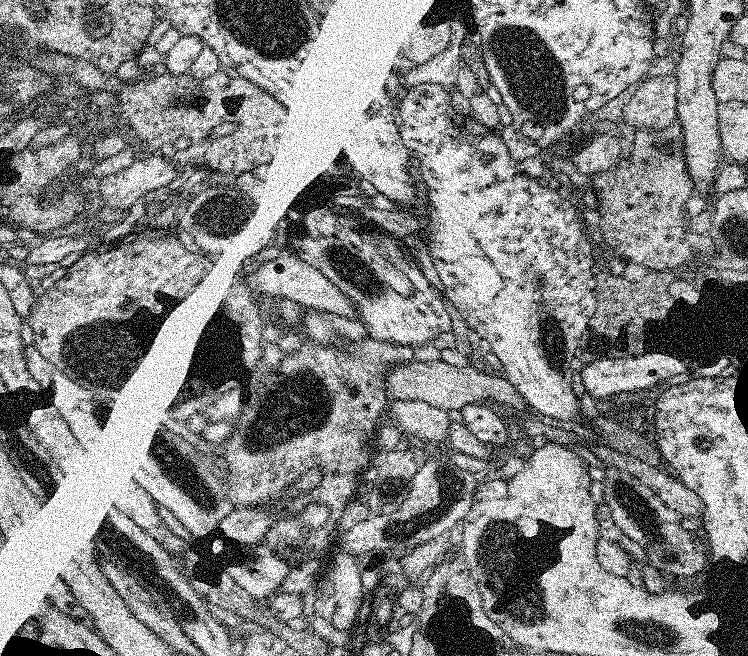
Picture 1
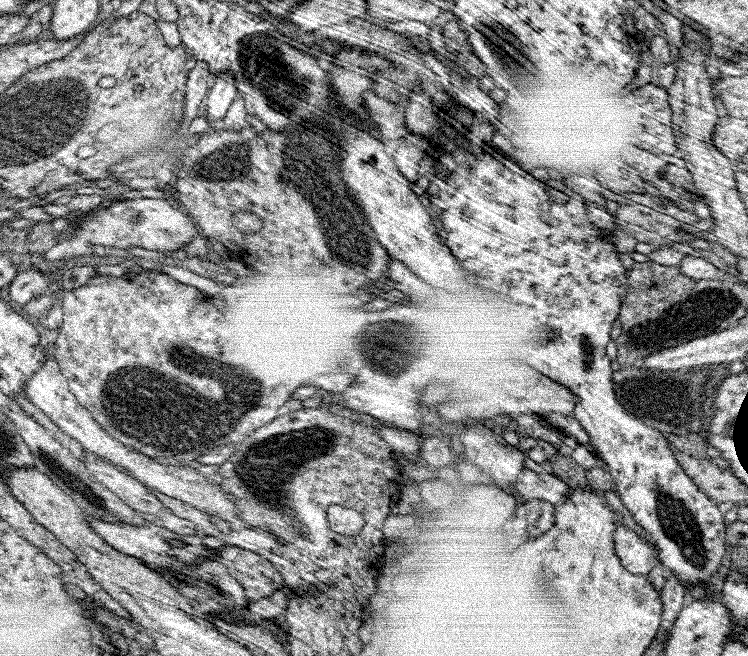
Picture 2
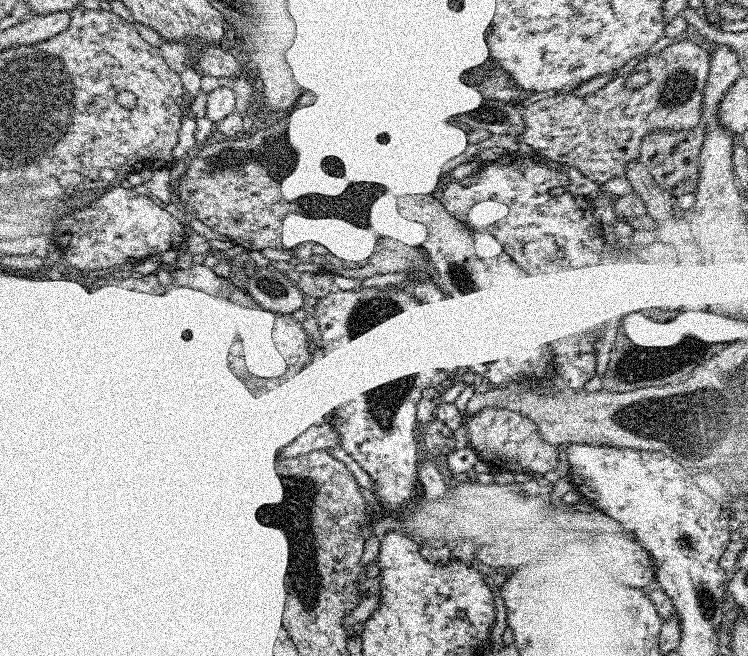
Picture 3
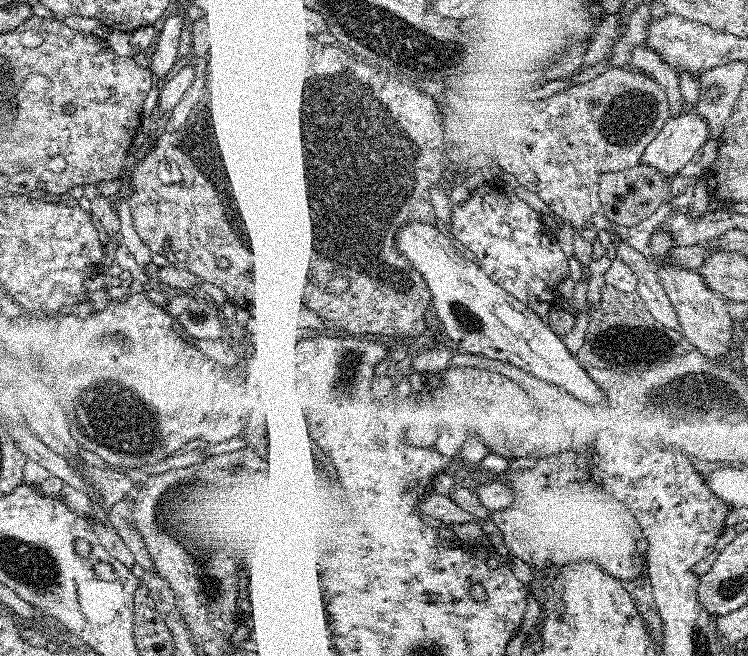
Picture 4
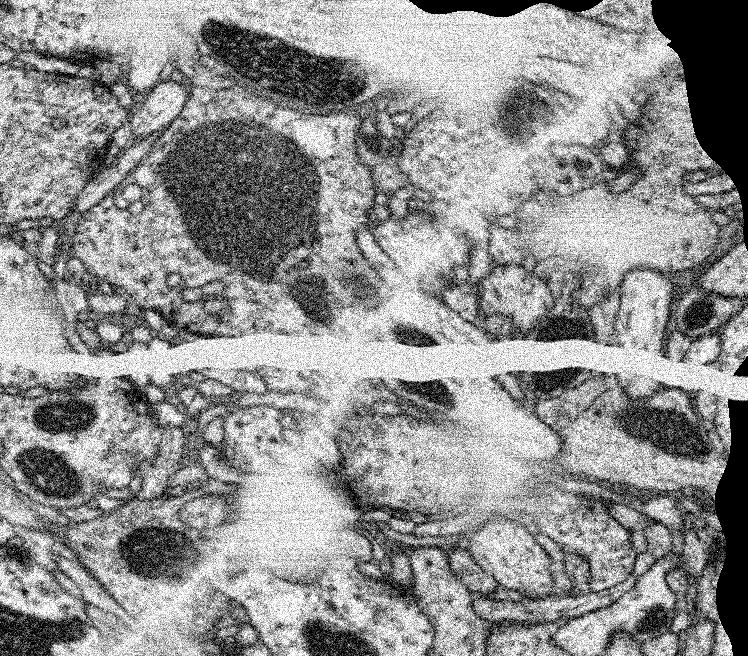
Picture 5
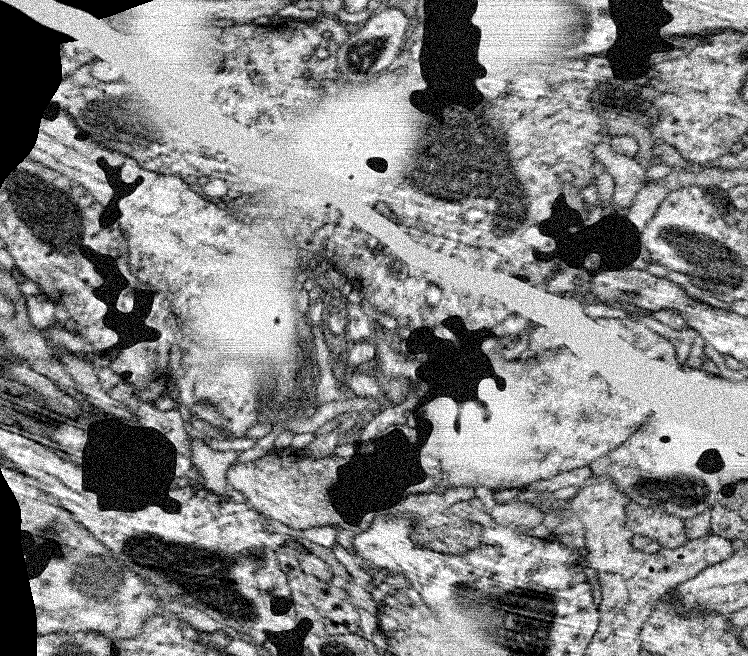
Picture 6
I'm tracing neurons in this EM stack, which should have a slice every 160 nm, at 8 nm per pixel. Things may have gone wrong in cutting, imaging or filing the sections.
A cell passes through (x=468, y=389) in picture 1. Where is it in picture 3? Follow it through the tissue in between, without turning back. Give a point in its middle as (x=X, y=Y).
(x=694, y=422)

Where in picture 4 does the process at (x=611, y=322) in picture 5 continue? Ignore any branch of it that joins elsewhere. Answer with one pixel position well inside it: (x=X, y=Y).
(x=654, y=296)

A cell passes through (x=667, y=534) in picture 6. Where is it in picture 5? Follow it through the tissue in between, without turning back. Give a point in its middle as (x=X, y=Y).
(x=462, y=565)

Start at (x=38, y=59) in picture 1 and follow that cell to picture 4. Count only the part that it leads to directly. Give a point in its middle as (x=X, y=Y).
(x=337, y=160)

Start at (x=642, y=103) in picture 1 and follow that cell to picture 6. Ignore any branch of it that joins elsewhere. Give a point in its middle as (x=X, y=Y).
(x=701, y=92)

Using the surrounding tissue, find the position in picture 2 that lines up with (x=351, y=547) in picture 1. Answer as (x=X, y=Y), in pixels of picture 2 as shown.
(x=389, y=566)

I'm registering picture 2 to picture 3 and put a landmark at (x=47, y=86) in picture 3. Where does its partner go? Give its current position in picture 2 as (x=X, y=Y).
(x=75, y=93)

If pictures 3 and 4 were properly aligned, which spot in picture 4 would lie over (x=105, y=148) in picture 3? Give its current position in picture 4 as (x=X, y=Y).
(x=43, y=157)

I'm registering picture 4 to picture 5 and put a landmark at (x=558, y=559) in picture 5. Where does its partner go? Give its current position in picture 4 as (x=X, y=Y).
(x=638, y=531)

